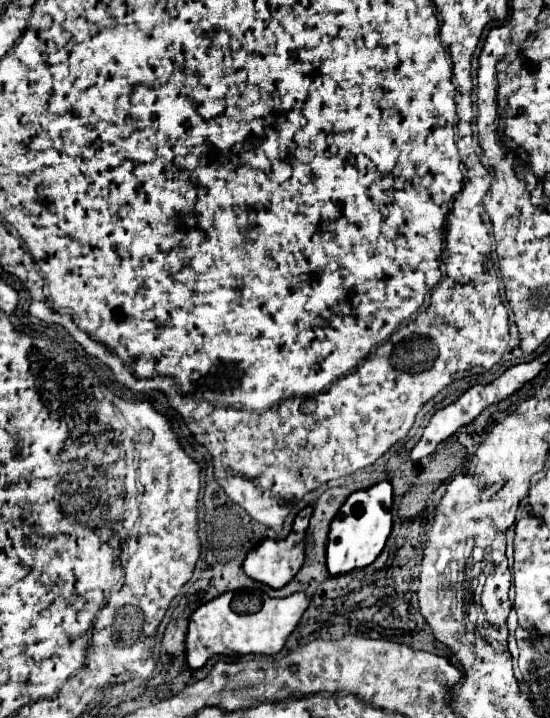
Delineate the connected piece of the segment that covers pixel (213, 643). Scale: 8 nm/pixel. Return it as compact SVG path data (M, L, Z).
M224 592L220 594L218 598L202 604L192 616L190 616L190 626L188 626L188 636L186 636L186 662L190 668L202 668L206 664L206 660L210 656L216 656L216 654L224 654L224 656L230 656L230 658L238 658L238 656L246 656L246 654L268 654L268 656L274 656L278 654L288 636L292 634L292 630L298 626L304 610L310 606L310 596L304 594L304 592L296 592L292 596L286 596L286 598L270 598L266 596L262 600L262 608L254 614L236 614L230 604L232 604L232 598L234 598L234 592Z

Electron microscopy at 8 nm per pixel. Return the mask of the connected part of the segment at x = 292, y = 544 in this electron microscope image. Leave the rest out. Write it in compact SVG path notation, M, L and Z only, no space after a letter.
M292 532L284 540L264 538L244 560L244 572L272 588L288 584L304 564L304 534Z

